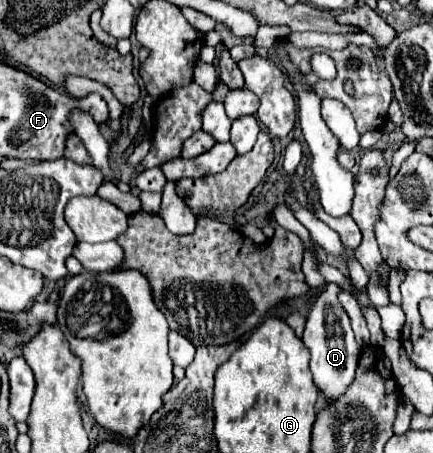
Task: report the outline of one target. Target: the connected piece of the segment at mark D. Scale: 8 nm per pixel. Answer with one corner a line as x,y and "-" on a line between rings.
326,285
324,287
324,291
314,301
314,305
308,313
306,329
302,335
304,345
310,349
310,355
312,355
312,359
310,359
312,379
316,383
320,395
324,397
324,403
334,403
346,393
346,389
354,381
354,373
356,373
358,359
362,353
358,343
354,341
350,319
344,313
344,309
340,307
338,291
340,291
338,285

